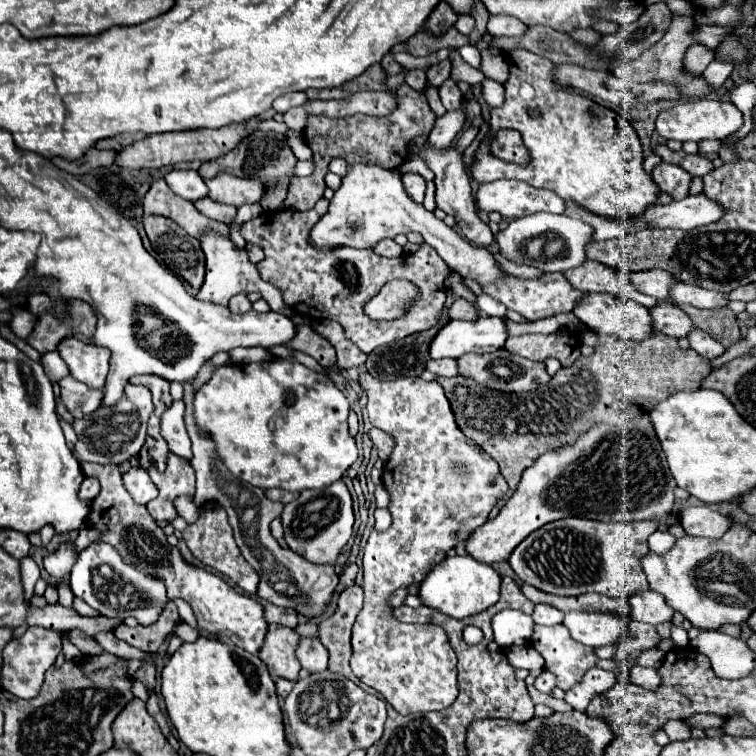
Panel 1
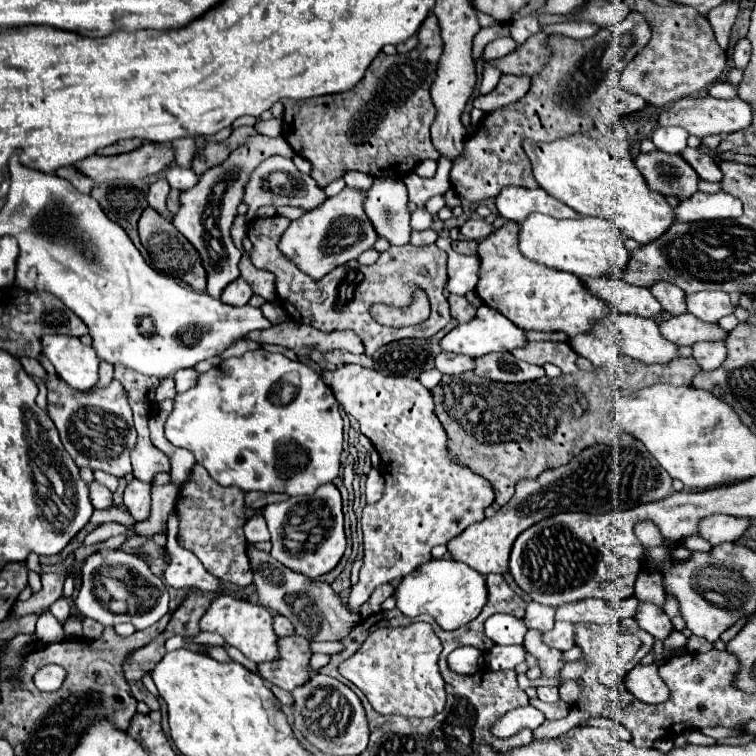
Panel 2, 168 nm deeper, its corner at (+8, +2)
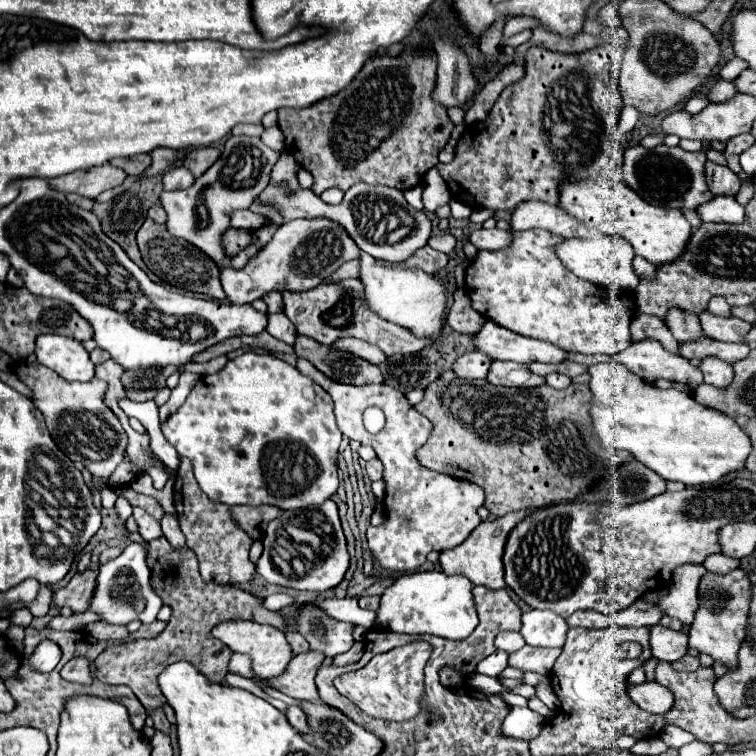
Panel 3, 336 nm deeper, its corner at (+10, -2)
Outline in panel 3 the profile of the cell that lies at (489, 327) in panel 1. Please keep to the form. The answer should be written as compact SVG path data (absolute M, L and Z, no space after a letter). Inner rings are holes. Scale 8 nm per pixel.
M492 320L472 336L474 350L486 354L492 360L512 360L520 364L530 362L560 362L566 360L566 352L544 340L524 338Z

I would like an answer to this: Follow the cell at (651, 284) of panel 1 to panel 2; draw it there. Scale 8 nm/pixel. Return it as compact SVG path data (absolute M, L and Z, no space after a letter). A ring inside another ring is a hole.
M656 282L650 292L654 294L654 298L662 304L662 308L672 314L672 316L680 316L680 314L686 314L686 300L684 300L684 292L670 284L670 282Z

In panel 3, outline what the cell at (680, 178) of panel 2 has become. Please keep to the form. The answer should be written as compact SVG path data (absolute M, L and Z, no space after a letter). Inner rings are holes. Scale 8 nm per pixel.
M632 146L624 152L624 180L626 184L640 194L648 204L666 206L666 208L696 208L708 202L714 194L706 186L704 178L706 154L686 152L680 146L656 146L652 150L644 146Z

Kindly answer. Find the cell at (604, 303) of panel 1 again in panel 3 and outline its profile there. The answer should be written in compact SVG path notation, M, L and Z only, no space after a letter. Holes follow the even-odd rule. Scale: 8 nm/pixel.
M652 338L632 342L618 354L618 360L646 382L664 380L670 388L690 394L692 388L702 382L702 372L696 366L692 366L686 358L668 352L658 340Z

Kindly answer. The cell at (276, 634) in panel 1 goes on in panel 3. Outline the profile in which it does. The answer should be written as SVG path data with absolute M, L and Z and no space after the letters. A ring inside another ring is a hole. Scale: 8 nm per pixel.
M304 652L304 654L296 654L292 656L292 660L288 662L286 670L272 678L266 680L272 688L298 698L298 700L318 700L318 692L316 692L316 670L322 664L324 654L322 652Z

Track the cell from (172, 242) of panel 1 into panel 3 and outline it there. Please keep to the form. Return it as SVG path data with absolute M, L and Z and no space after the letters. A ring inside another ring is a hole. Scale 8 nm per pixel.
M146 218L142 228L136 234L136 242L140 248L140 254L146 262L146 266L166 284L172 284L176 288L182 290L190 290L190 292L200 292L206 294L210 298L218 298L224 300L226 294L220 286L220 270L216 268L216 264L204 254L200 252L196 246L184 242L182 238L174 238L172 234L168 234L164 224L154 222L152 218Z

